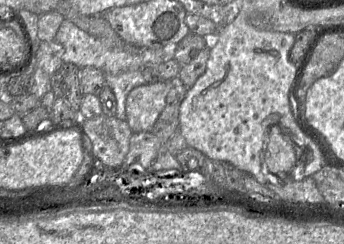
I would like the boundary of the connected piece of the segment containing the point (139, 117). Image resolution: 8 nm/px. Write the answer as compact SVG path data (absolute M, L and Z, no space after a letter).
M169 81L135 87L126 99L126 121L133 133L150 132L166 104Z

